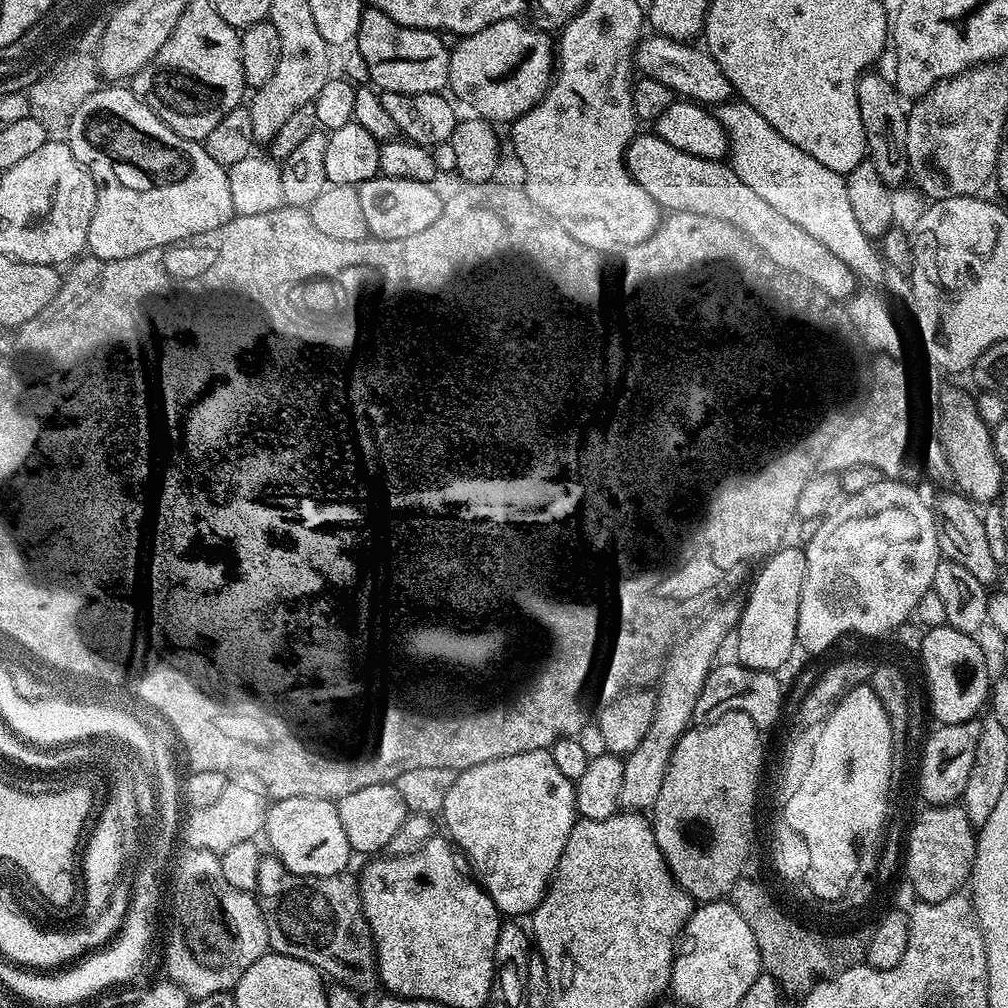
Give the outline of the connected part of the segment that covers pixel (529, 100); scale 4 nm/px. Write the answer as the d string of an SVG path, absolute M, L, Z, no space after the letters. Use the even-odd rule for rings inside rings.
M516 18L494 22L474 34L459 37L455 41L456 45L451 45L448 53L448 88L451 95L461 105L469 104L479 119L495 122L497 125L507 125L531 110L546 94L549 84L554 79L553 37L551 40L546 33L535 32L534 29L520 23L524 22Z

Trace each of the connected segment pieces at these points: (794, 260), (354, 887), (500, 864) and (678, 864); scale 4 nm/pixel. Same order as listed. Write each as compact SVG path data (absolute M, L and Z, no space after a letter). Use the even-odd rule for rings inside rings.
M655 134L633 136L624 152L624 163L634 182L638 182L638 186L642 186L642 190L646 190L646 194L650 194L661 209L693 212L713 221L725 220L728 223L725 225L756 236L765 250L776 256L779 264L796 264L796 272L804 272L808 280L816 280L816 284L820 284L820 288L828 288L832 296L840 296L840 292L854 292L850 266L846 266L846 262L837 258L831 250L826 250L818 238L806 234L802 226L794 226L790 218L778 214L770 202L758 198L758 194L754 194L754 190L750 190L750 186L746 186L746 182L742 182L742 178L738 178L727 163L686 154L686 150L677 150Z
M274 854L265 855L258 866L258 886L255 895L270 933L271 951L286 954L290 958L302 958L310 962L329 981L342 984L357 993L365 994L377 987L376 944L364 916L364 904L360 900L360 885L355 875L345 870L333 876L303 876L294 874Z
M539 748L463 769L454 786L450 786L450 794L446 794L443 816L448 827L447 835L463 855L464 852L468 855L471 871L478 877L494 906L505 917L527 917L548 893L562 850L566 850L566 838L570 838L570 830L576 825L576 789L573 781L567 780L558 766L554 766L551 751Z
M731 712L722 714L722 718L709 724L696 724L689 727L681 734L677 744L673 746L668 769L662 778L662 790L658 790L658 798L650 809L650 819L654 838L658 842L658 850L662 850L662 858L666 862L666 866L672 871L672 877L680 883L680 887L692 897L693 901L707 902L725 899L729 895L727 892L739 882L744 868L749 867L750 862L744 857L744 852L748 852L748 836L752 836L752 788L756 788L756 768L765 765L766 762L766 758L764 758L766 744L760 741L760 736L762 736L762 729L756 725L754 718L750 718L750 714Z

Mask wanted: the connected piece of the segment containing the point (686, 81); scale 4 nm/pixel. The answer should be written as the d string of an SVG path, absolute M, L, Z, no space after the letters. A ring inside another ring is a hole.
M659 34L645 35L634 53L635 67L643 75L670 86L670 90L675 92L677 97L695 100L696 103L705 106L729 103L734 96L730 78L722 74L722 66L714 62L714 58L707 50L703 47L695 48L694 45L692 42L672 40L668 36Z

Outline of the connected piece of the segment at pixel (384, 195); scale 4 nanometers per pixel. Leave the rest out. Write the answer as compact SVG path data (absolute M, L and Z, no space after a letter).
M375 176L359 184L359 200L366 217L369 237L378 240L394 238L410 238L410 234L418 234L418 230L426 230L438 218L444 209L444 200L435 192L435 187L426 182L410 182L410 178L390 178Z

